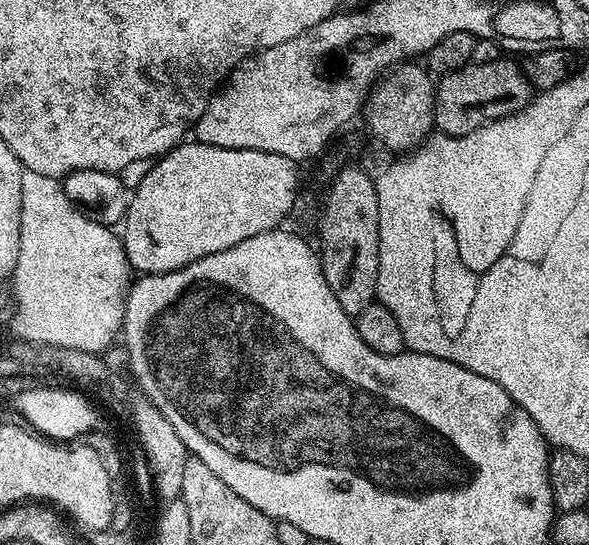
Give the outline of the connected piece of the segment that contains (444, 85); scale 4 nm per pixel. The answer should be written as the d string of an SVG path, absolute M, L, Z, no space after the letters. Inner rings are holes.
M501 58L485 64L468 64L456 72L439 77L436 84L435 127L446 136L465 136L491 120L513 116L534 100L529 73L515 64L515 59ZM508 59L508 60L507 60Z

